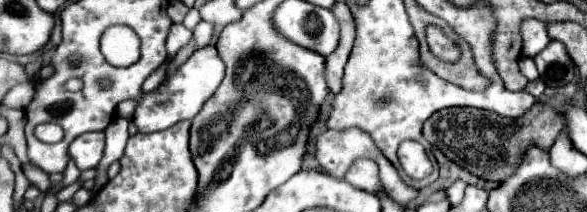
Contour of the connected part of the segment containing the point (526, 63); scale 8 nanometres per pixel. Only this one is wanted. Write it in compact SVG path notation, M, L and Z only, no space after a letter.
M522 56L520 58L520 72L528 78L528 80L536 80L536 64L532 58L528 56Z

